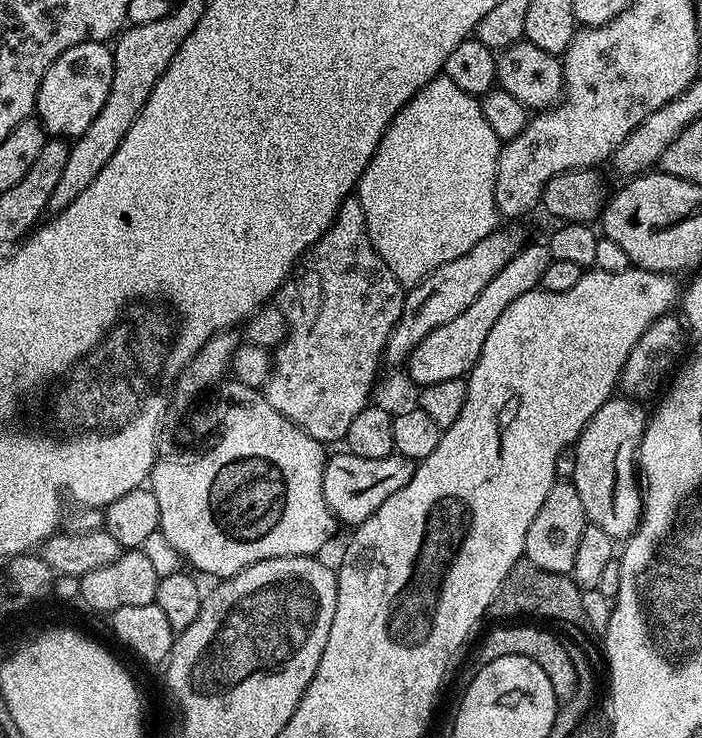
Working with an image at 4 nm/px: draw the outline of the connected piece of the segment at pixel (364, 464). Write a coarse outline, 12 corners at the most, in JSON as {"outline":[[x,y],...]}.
{"outline":[[393,454],[324,461],[322,494],[341,525],[373,516],[409,484]]}

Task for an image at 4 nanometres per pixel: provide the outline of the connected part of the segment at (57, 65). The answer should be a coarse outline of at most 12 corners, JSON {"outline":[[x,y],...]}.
{"outline":[[70,46],[44,71],[35,119],[81,136],[110,94],[113,49]]}

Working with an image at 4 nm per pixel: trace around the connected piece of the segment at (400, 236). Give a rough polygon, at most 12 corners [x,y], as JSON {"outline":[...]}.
{"outline":[[437,76],[358,199],[402,286],[496,231],[502,141]]}

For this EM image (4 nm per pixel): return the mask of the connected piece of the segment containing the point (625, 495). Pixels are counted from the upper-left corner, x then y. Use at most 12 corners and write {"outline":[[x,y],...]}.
{"outline":[[608,400],[576,441],[571,483],[613,538],[640,525],[646,412]]}

